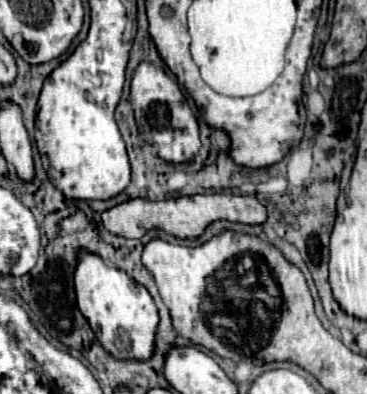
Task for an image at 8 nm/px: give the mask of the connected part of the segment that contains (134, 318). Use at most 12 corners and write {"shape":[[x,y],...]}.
{"shape":[[82,252],[78,308],[116,360],[150,360],[160,324],[146,288]]}

